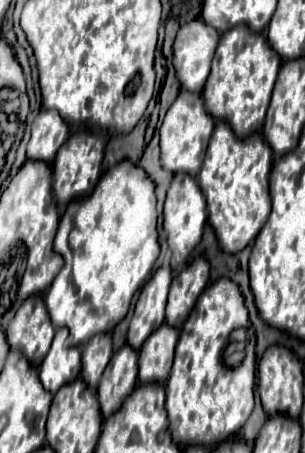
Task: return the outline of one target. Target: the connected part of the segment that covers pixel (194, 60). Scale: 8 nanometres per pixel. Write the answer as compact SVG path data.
M201 17L179 27L173 45L173 65L181 85L189 91L201 91L211 69L211 59L219 41L217 29L205 25Z

